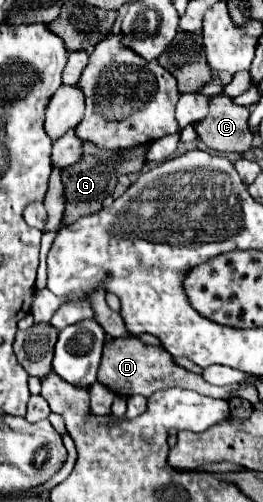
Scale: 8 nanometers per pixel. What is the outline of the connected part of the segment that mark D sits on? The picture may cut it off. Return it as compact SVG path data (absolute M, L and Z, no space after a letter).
M108 337L106 339L102 363L100 363L100 369L98 369L98 381L120 397L132 397L132 395L150 397L154 391L160 391L160 389L182 387L182 389L192 389L192 391L196 391L200 395L206 395L206 397L228 401L230 397L234 397L236 389L240 387L240 385L226 385L226 387L210 385L208 381L204 381L202 375L196 375L196 373L186 371L180 365L176 365L174 357L168 351L164 351L162 347L146 345L136 337L126 337L126 339Z

